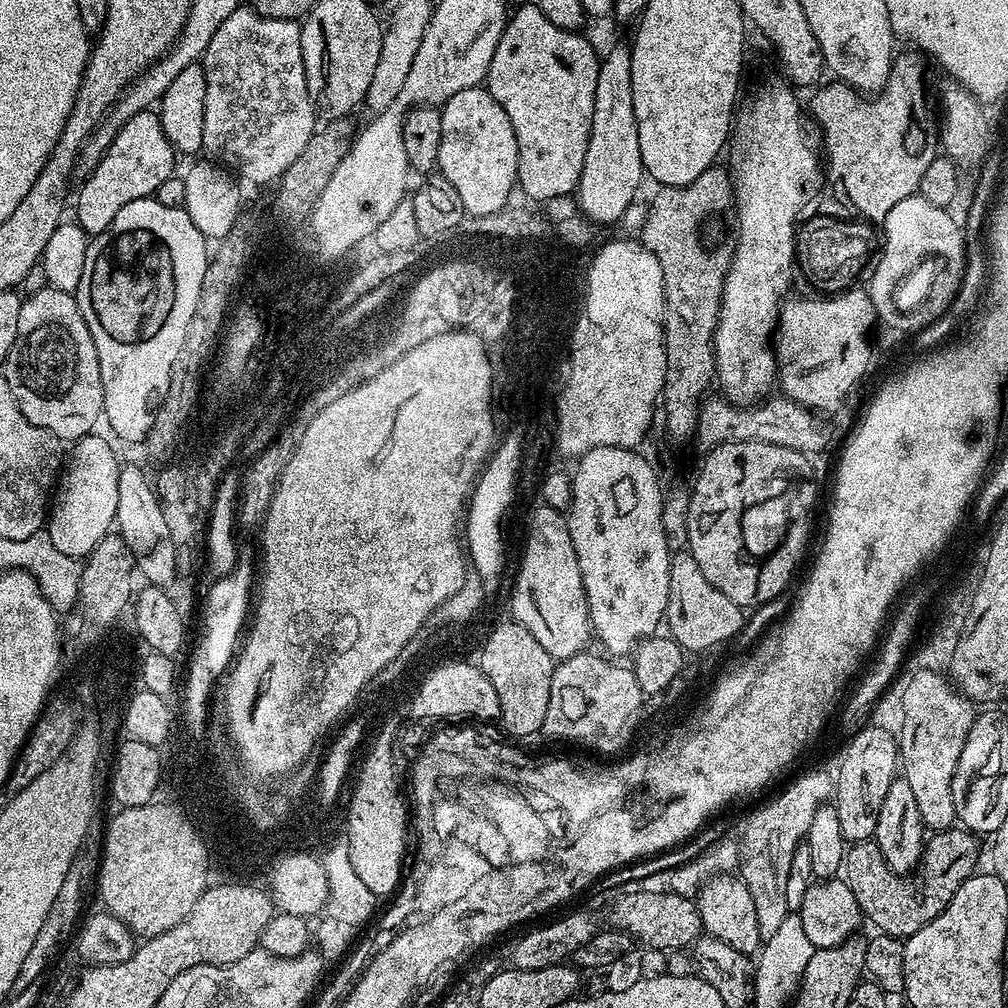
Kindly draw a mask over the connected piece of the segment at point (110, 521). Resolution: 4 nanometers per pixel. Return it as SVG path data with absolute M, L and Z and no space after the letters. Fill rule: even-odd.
M97 434L80 437L71 445L72 453L67 453L66 463L58 477L54 495L46 517L46 531L53 545L62 551L76 554L79 548L85 553L94 550L103 536L109 535L115 525L115 512L118 510L118 482L121 461L116 461L116 452ZM65 508L69 512L65 522L64 536L60 533L60 512Z

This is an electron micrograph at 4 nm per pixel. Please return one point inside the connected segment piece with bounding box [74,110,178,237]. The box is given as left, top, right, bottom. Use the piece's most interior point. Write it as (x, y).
(140, 157)

